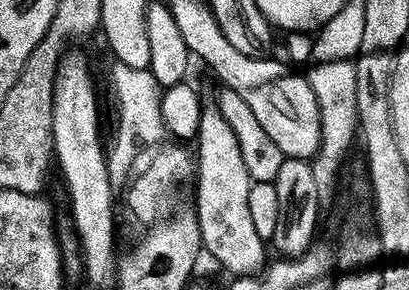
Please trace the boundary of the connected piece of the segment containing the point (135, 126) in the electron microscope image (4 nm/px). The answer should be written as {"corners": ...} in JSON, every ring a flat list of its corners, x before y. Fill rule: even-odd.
{"corners":[[115,61,113,65,110,70,110,90,114,93,114,106,118,109,118,123,114,126,114,139,108,142,106,162,112,190,122,192,127,189,139,165,138,157,149,146,157,147,163,141,161,138,168,133,168,127,162,119,163,87,159,86,152,71,128,68,128,64,120,61]]}

